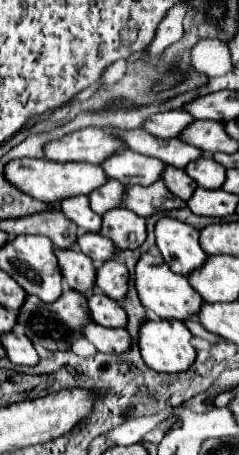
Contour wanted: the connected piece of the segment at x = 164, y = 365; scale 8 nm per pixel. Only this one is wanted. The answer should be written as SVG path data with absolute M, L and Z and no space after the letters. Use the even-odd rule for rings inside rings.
M144 320L138 330L138 348L148 368L156 372L182 372L188 370L196 358L196 350L190 344L190 330L178 320Z

